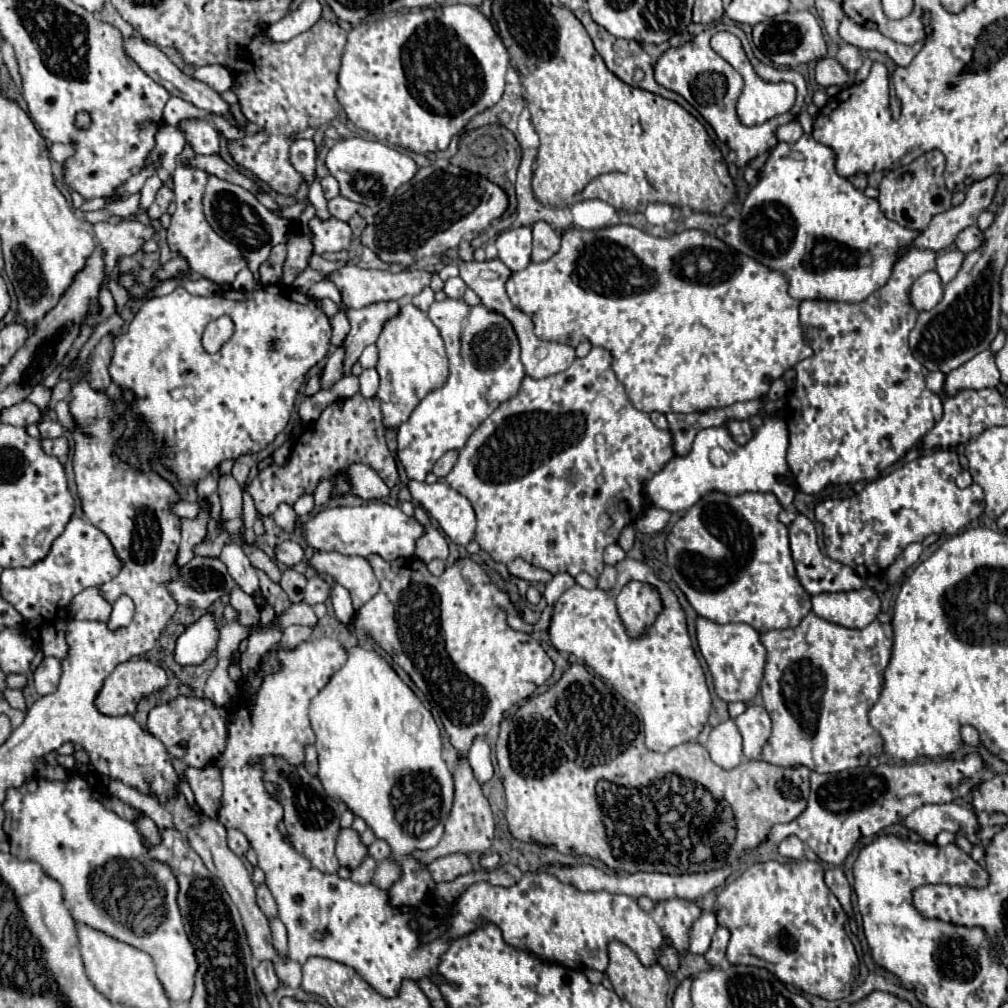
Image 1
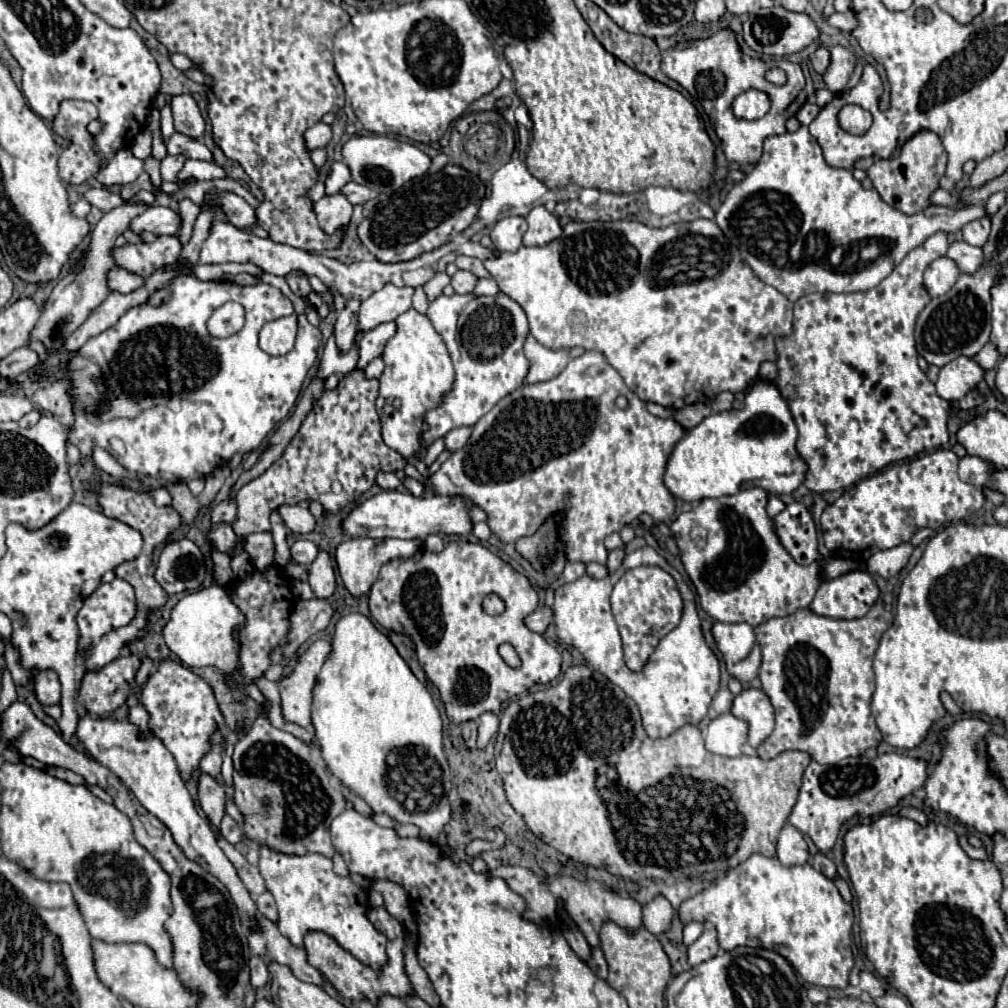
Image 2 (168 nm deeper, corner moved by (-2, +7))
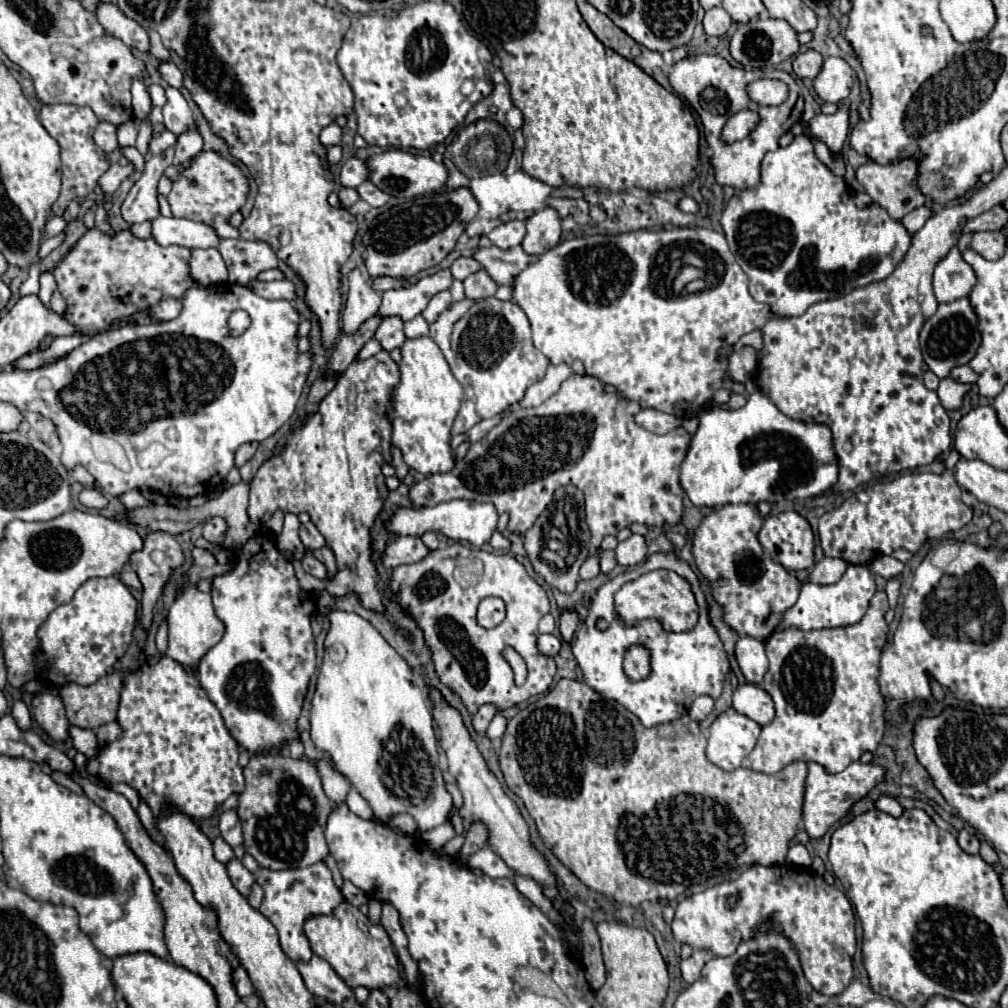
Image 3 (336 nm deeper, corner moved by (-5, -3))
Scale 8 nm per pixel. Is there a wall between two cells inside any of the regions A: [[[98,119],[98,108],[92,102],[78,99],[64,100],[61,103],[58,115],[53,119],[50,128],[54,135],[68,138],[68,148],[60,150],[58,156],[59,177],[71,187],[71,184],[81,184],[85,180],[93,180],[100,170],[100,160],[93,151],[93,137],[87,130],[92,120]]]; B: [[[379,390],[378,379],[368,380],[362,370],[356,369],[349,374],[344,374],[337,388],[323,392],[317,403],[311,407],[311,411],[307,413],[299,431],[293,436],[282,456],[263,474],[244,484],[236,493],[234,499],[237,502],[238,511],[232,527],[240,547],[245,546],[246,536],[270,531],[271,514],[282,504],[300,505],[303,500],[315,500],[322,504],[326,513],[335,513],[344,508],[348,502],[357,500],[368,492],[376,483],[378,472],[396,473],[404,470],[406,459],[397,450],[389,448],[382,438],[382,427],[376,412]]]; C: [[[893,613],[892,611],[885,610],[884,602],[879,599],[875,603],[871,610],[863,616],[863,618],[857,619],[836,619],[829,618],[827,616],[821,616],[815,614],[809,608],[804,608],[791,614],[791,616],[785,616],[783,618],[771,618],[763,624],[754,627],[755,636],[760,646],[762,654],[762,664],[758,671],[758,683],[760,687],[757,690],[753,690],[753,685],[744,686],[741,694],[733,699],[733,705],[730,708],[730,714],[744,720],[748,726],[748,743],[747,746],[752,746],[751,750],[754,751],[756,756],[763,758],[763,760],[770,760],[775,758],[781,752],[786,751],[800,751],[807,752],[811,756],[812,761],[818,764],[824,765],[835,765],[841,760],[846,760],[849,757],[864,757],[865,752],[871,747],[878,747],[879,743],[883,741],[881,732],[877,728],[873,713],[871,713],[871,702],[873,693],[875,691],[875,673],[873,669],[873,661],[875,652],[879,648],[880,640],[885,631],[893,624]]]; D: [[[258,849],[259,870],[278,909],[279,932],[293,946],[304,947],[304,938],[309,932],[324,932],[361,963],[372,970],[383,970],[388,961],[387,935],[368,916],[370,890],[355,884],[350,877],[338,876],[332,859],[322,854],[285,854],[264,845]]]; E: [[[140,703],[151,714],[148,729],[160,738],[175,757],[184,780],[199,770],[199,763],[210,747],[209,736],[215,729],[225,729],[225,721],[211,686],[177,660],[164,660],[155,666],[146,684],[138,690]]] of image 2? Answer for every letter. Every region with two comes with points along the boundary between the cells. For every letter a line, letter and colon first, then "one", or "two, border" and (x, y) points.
A: one
B: one
C: two, border (760, 687), (772, 706), (774, 725), (766, 738), (753, 750)
D: one
E: one

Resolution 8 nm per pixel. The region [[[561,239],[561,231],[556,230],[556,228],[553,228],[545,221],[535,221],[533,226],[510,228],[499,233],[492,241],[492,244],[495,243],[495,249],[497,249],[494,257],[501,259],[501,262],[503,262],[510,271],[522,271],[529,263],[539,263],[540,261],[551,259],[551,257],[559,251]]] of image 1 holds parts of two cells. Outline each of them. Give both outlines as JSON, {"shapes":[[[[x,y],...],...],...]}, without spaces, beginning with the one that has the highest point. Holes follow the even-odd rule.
{"shapes":[[[[535,221],[531,226],[531,262],[539,263],[551,259],[559,251],[562,234],[545,221]]],[[[521,226],[502,231],[492,241],[497,253],[494,257],[501,259],[512,272],[522,271],[531,262],[532,232],[531,226]]]]}

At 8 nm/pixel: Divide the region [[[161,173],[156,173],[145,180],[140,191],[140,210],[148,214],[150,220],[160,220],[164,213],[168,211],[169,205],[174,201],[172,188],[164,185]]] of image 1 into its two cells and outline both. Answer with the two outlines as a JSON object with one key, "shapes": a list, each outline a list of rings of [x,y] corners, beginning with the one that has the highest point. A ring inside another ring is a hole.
{"shapes":[[[[158,172],[145,180],[145,184],[140,191],[139,209],[142,210],[142,212],[149,210],[150,205],[153,204],[156,197],[157,191],[159,191],[160,187],[164,184],[163,177],[159,179],[160,174],[161,173]]],[[[163,184],[159,191],[157,191],[153,204],[150,205],[146,214],[148,214],[151,221],[160,220],[163,214],[168,211],[167,208],[169,208],[172,201],[174,201],[172,188]]]]}

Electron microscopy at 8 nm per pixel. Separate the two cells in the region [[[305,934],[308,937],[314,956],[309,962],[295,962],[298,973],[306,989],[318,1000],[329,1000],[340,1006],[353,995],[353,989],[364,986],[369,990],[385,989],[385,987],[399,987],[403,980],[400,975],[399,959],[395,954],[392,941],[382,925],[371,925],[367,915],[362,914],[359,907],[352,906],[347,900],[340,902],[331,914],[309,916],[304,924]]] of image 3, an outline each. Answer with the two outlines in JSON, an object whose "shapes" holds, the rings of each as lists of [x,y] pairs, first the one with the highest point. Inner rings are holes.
{"shapes":[[[[346,899],[331,914],[309,916],[303,930],[314,955],[326,960],[350,988],[364,986],[373,990],[402,984],[399,959],[388,933],[382,925],[371,925],[367,915]]],[[[314,955],[309,962],[298,961],[295,964],[306,989],[315,996],[316,1001],[329,1000],[340,1006],[353,995],[353,988],[320,956]]]]}

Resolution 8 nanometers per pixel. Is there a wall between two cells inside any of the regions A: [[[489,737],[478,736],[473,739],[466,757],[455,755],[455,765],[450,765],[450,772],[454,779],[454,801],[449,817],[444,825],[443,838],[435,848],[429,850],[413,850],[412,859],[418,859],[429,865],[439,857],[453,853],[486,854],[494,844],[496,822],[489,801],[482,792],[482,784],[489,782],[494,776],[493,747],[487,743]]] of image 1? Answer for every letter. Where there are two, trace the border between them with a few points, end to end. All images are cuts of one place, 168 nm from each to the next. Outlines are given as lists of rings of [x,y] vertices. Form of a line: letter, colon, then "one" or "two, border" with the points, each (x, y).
A: two, border (466, 756), (474, 777), (481, 784)

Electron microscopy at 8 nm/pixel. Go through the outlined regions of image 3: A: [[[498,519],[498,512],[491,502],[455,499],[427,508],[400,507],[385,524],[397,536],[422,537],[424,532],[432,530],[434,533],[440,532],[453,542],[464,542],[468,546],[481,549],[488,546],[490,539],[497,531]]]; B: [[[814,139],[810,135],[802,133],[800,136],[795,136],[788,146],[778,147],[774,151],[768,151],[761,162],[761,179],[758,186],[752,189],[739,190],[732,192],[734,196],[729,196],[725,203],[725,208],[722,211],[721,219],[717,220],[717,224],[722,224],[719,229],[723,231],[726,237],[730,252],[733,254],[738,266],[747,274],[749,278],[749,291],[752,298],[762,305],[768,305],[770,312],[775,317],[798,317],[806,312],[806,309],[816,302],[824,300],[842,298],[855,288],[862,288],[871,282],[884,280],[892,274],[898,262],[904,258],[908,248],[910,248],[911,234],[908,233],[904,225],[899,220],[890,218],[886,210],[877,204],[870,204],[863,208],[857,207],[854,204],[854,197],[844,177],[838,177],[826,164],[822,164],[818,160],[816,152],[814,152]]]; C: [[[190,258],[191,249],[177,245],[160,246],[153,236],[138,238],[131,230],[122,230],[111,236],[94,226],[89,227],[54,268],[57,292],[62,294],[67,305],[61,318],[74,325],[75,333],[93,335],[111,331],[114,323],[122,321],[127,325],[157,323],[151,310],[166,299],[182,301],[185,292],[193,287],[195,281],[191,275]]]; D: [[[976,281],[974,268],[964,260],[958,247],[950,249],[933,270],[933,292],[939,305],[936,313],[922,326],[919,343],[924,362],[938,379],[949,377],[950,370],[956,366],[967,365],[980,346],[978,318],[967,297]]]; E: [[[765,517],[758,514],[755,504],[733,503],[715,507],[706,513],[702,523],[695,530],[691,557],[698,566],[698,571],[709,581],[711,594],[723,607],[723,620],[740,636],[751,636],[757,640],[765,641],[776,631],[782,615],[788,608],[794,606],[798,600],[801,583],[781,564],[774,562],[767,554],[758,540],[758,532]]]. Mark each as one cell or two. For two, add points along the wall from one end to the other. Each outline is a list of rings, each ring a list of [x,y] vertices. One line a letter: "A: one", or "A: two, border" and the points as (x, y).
A: one
B: one
C: one
D: two, border (966, 297), (959, 297), (947, 303), (939, 304)
E: one

